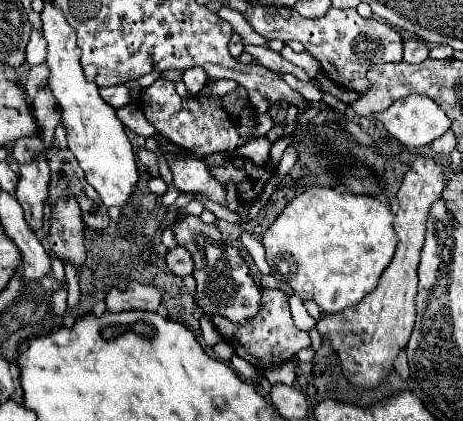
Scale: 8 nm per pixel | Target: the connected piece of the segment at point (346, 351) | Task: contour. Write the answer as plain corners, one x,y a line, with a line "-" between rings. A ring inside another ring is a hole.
419,156
405,174
403,184
397,192
399,210
393,222
397,236
397,250
389,266
383,270
379,286
371,294
367,294
367,298
363,298
361,304
325,316
323,320
317,322
319,334
325,336
335,348
345,378
355,386
377,388
385,384
395,368
395,360
399,352
407,348
409,336
415,328
417,266
425,242
427,218
433,202
441,198
443,188
445,188
445,176
441,166
429,156

